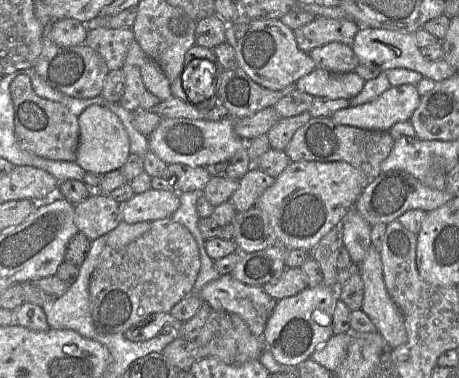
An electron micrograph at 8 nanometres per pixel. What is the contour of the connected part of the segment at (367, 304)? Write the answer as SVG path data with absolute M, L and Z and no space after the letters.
M372 245L360 263L359 271L364 283L361 309L385 339L388 349L404 344L408 338L404 318L386 289L380 252Z

